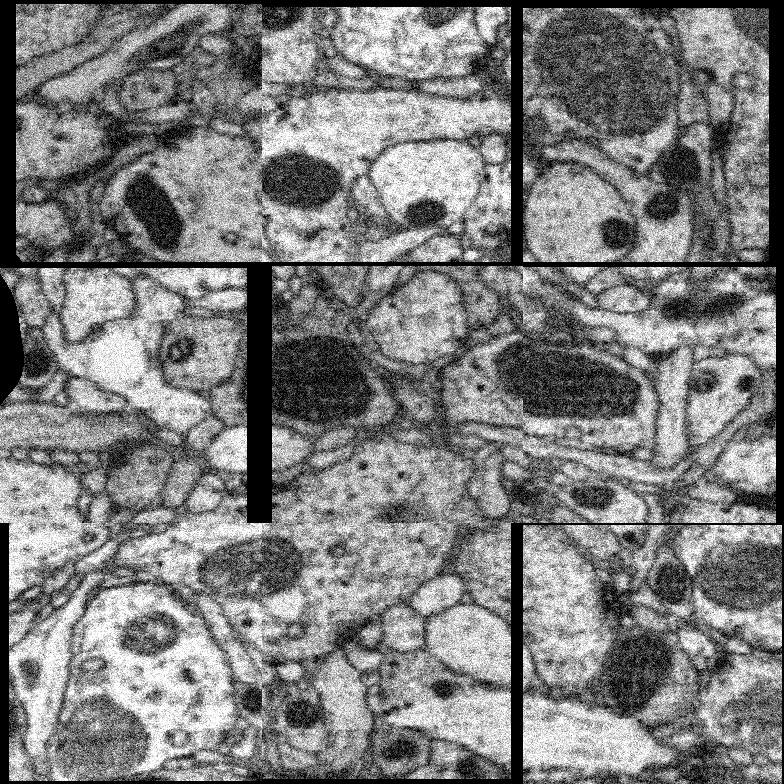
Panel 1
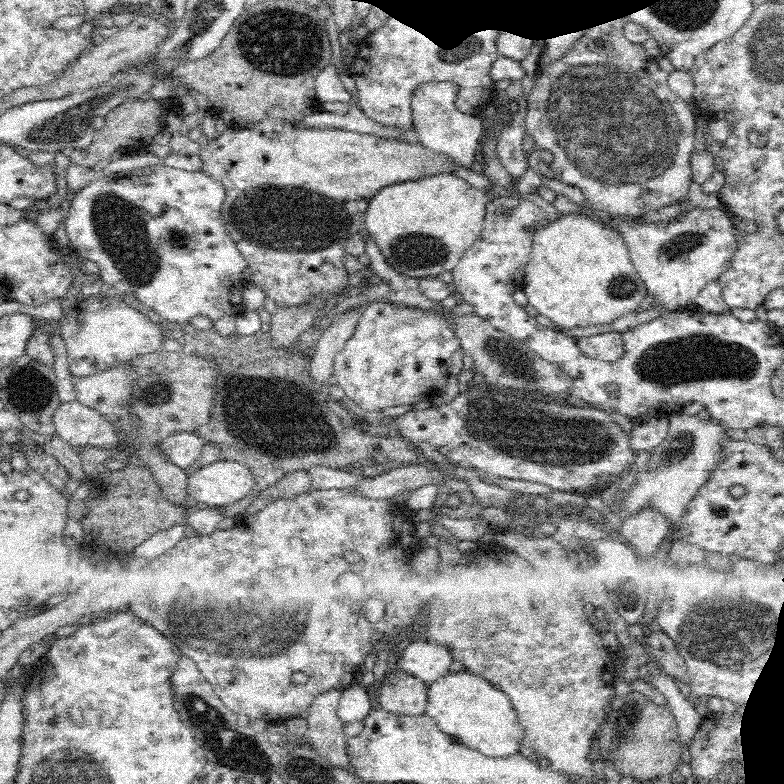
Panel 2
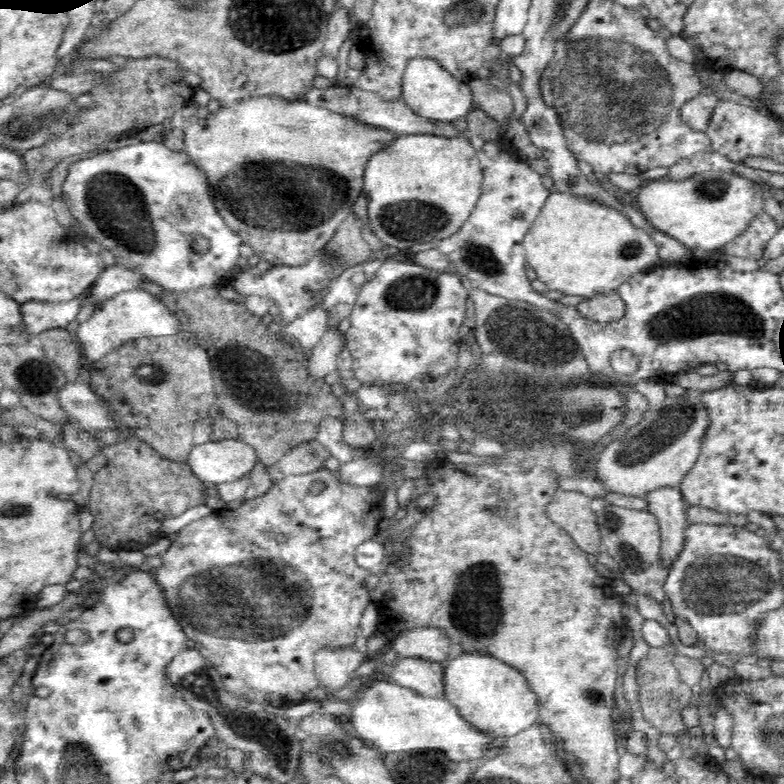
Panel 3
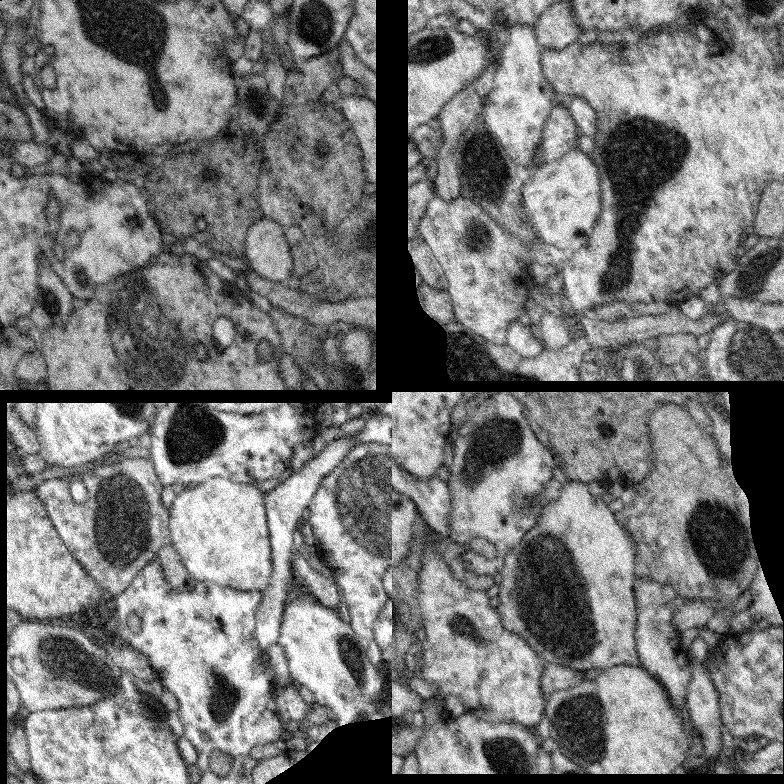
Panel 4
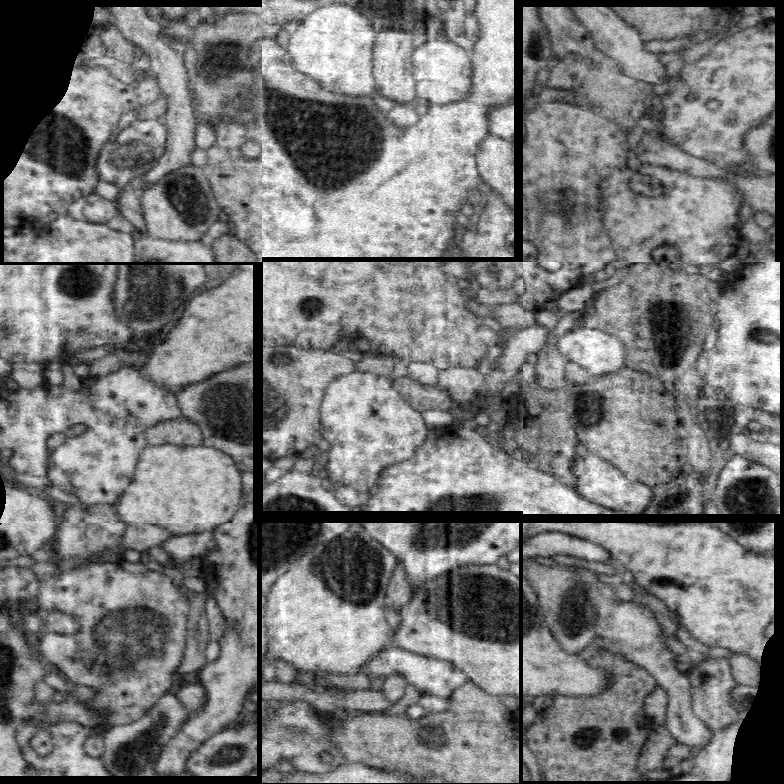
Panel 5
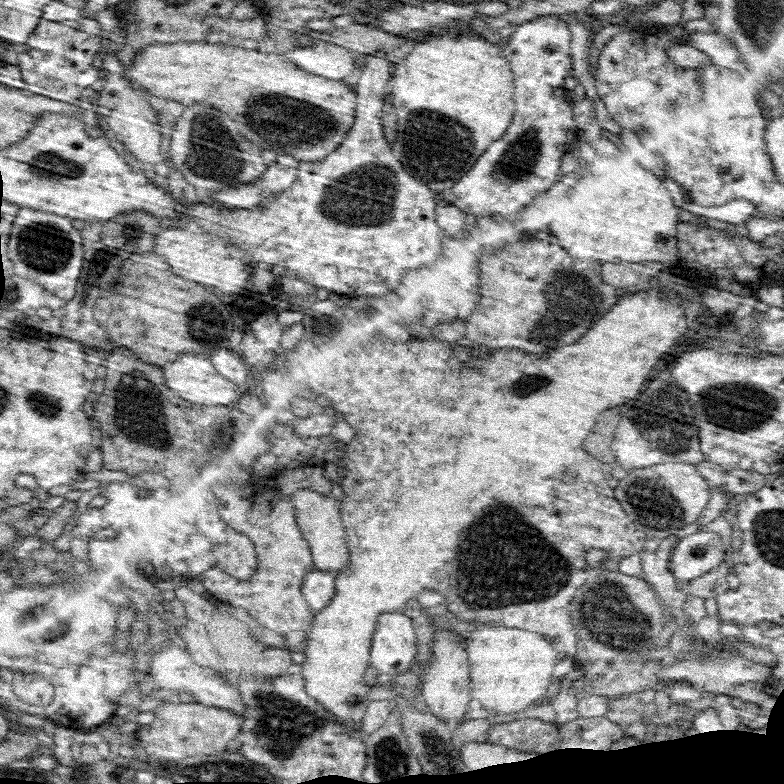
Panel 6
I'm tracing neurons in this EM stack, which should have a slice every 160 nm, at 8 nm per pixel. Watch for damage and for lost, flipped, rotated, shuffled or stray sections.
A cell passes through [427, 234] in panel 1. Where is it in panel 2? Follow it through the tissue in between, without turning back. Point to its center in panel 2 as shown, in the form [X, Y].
[342, 328]

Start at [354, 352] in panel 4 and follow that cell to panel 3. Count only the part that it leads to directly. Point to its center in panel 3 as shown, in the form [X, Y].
[330, 435]

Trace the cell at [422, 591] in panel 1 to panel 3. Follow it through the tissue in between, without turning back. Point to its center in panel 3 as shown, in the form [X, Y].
[428, 643]

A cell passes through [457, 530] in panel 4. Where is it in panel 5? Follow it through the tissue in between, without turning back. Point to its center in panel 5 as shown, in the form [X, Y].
[629, 629]

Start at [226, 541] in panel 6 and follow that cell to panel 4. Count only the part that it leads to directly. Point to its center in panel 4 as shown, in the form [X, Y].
[0, 235]

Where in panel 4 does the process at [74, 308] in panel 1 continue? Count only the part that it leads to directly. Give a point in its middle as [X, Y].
[392, 515]

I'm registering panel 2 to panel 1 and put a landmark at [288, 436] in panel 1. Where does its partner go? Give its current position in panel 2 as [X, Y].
[255, 475]

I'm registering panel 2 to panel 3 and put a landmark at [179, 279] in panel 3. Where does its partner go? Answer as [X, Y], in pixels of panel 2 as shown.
[175, 298]

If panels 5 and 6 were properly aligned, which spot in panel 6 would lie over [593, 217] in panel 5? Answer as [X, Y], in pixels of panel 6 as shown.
[234, 524]

